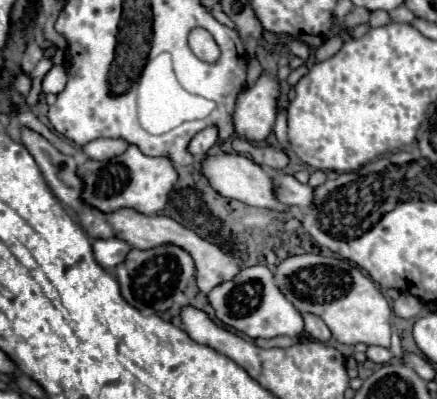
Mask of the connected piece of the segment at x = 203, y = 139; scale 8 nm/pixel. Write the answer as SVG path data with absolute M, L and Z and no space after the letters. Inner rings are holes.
M208 126L204 130L200 130L192 142L190 142L190 152L194 156L204 156L214 144L218 142L218 128L216 126Z

